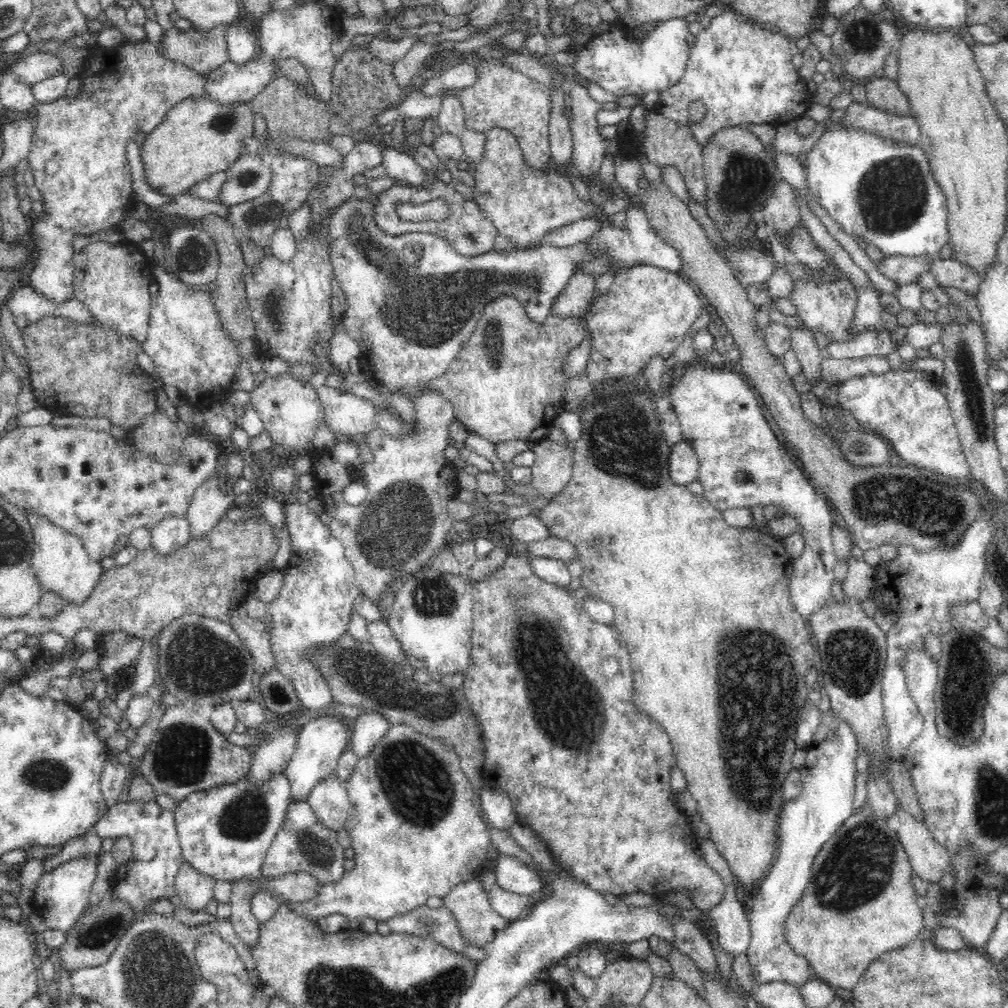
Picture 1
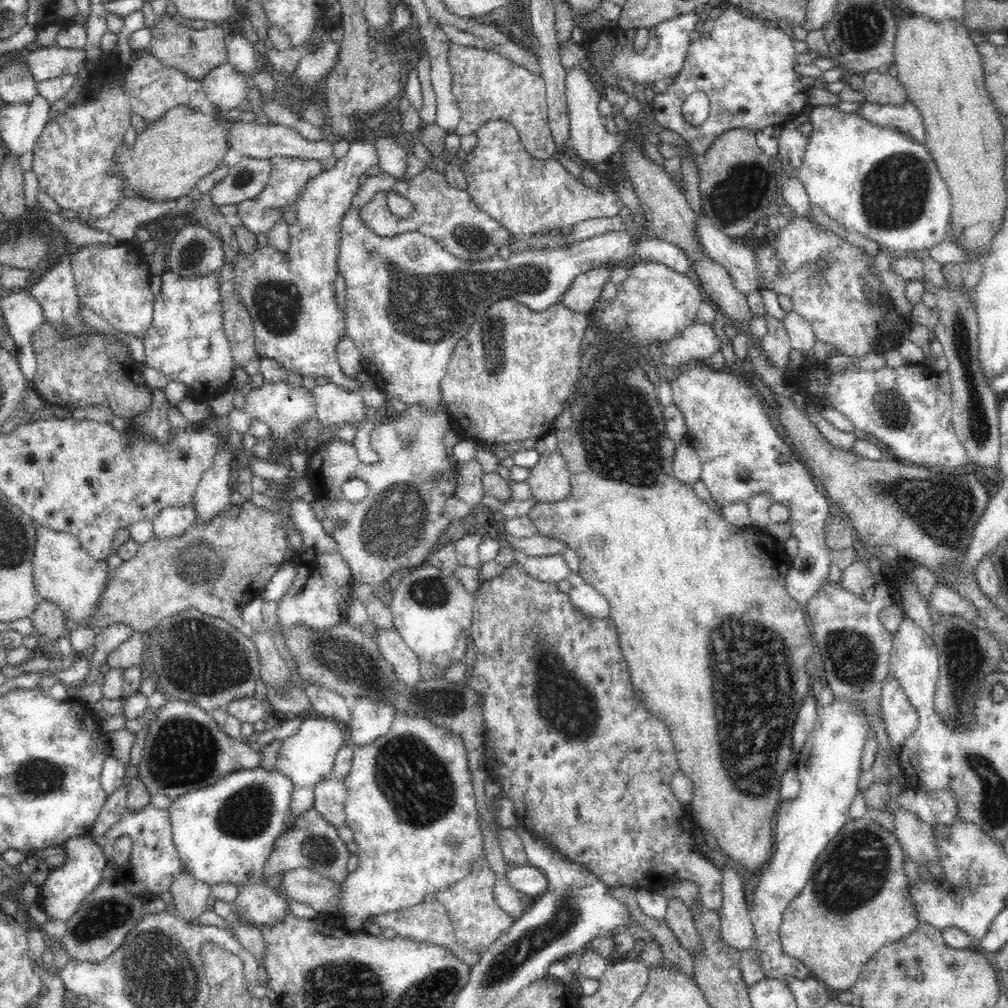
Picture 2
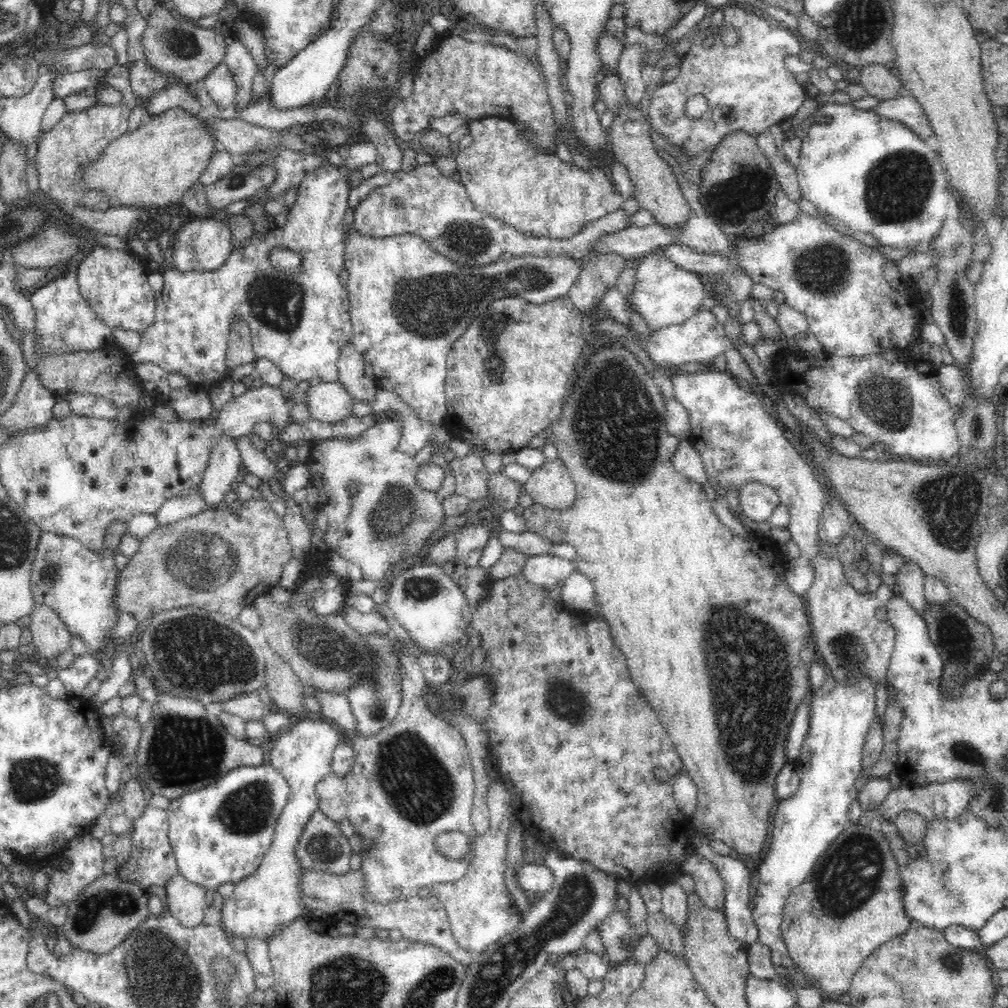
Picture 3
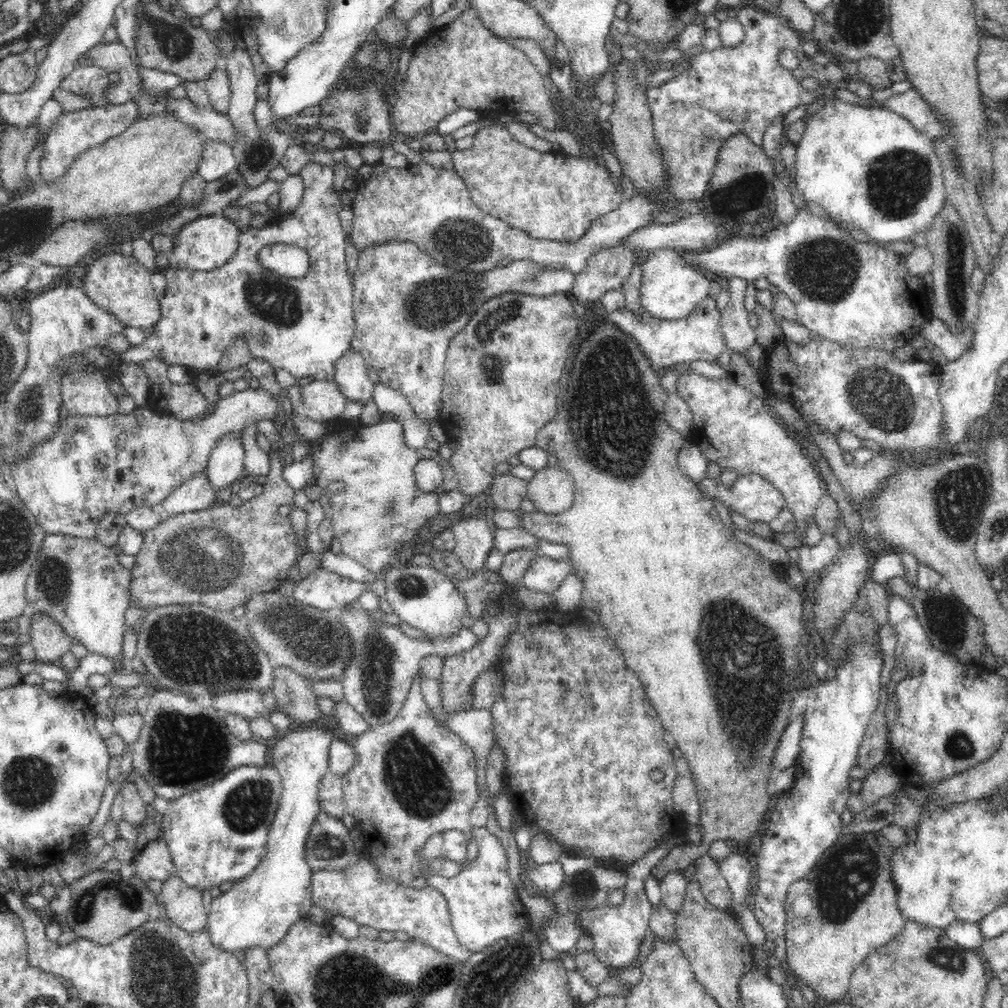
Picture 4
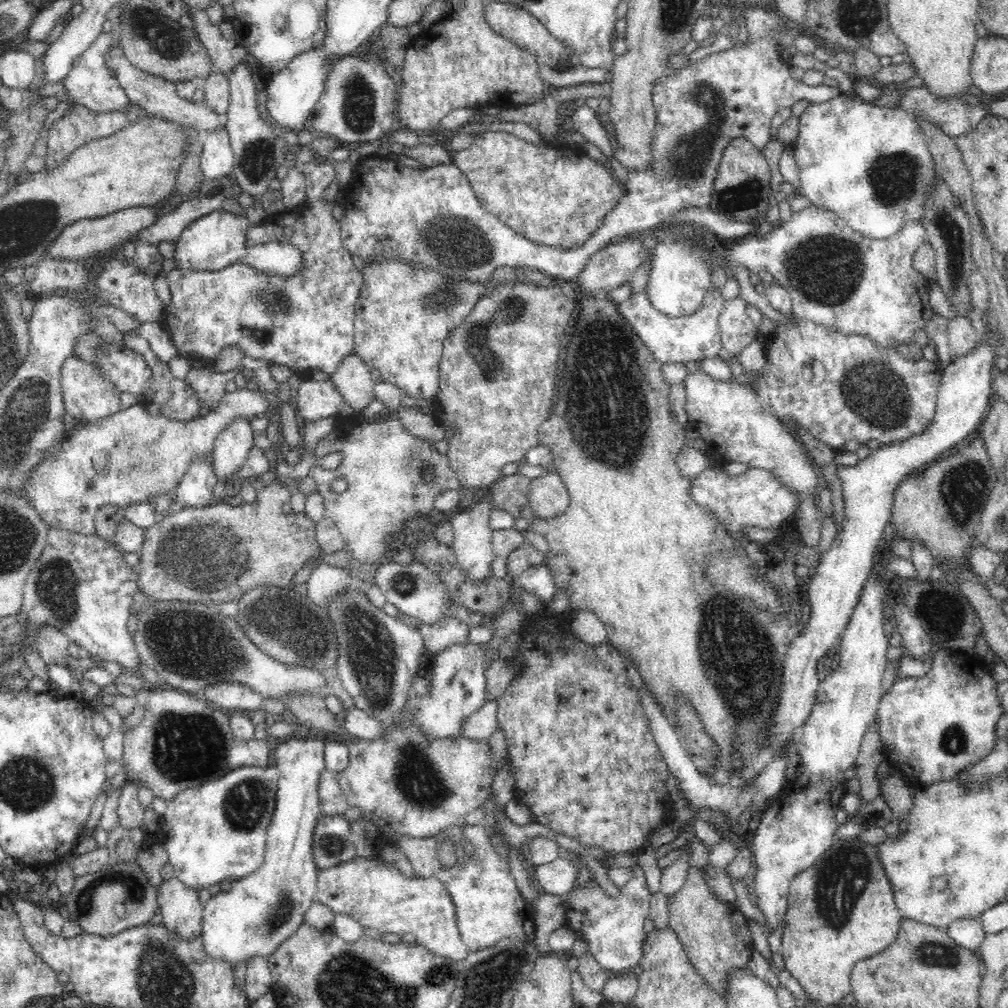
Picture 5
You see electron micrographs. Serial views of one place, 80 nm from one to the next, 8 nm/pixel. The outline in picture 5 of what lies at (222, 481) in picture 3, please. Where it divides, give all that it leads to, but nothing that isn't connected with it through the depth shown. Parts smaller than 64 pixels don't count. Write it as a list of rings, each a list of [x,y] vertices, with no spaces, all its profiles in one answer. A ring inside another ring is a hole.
[[[234,418],[216,437],[211,456],[214,456],[215,475],[218,482],[228,482],[228,478],[240,470],[254,445],[254,431],[250,420]]]

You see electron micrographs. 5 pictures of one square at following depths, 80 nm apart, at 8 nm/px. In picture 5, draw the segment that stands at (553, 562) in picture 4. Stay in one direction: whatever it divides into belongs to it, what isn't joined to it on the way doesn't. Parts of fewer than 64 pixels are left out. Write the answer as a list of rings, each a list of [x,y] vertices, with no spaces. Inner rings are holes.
[[[546,564],[522,569],[516,578],[516,583],[526,590],[526,593],[540,597],[543,604],[548,604],[558,590],[553,583],[552,572]]]

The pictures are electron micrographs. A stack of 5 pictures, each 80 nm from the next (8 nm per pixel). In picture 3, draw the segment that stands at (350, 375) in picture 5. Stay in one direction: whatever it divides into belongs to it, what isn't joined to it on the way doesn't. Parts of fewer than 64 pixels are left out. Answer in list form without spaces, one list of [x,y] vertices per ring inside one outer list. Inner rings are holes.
[[[348,341],[337,362],[338,381],[343,384],[348,395],[352,395],[356,401],[371,405],[380,389],[375,379],[364,375],[365,360],[352,341]]]

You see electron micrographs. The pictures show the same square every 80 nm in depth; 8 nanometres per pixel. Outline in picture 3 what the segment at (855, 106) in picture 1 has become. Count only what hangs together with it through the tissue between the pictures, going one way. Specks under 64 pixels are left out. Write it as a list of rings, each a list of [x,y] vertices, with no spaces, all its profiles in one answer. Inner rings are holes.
[[[902,93],[890,100],[880,101],[874,110],[876,114],[903,122],[924,141],[934,142],[935,129],[932,128],[931,120],[923,106],[911,94]]]

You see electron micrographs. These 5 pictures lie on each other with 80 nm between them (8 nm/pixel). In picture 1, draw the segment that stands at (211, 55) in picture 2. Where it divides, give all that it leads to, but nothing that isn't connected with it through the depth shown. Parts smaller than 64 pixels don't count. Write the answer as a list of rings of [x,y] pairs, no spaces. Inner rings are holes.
[[[173,25],[161,33],[157,50],[169,62],[182,63],[196,74],[206,76],[229,60],[227,30],[222,25],[208,32],[180,30]]]

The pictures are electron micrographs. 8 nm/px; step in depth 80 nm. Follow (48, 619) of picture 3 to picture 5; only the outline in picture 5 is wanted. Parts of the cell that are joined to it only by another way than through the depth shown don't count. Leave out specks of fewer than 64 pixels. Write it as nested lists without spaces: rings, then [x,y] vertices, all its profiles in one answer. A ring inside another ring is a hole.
[[[46,627],[41,629],[34,646],[46,665],[66,666],[68,648],[72,642],[57,628]]]

